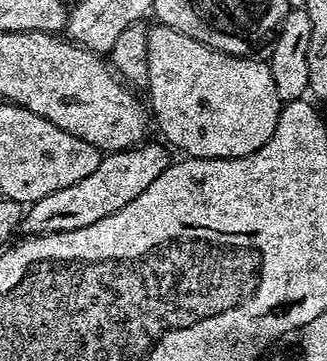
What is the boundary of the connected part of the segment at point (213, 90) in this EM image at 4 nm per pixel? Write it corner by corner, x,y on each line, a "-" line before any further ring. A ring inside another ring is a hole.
159,24
153,25
148,31
148,63
150,64
150,72
148,73
148,85
146,87
147,97
150,99
150,110
154,115
154,122
160,125
163,141
165,143
177,146
183,153
190,158
245,158
250,156
250,152
258,152
258,148
262,148
262,144
266,144
266,140
270,140
270,136
274,136
274,128
278,124
278,116
280,115
281,101
278,96
278,88
274,88
274,76
270,72
267,61
256,59
256,56
237,56
234,54
223,54
214,48
210,48
206,44
202,44
198,40
194,40
190,36
186,36
182,32
178,32
169,26

